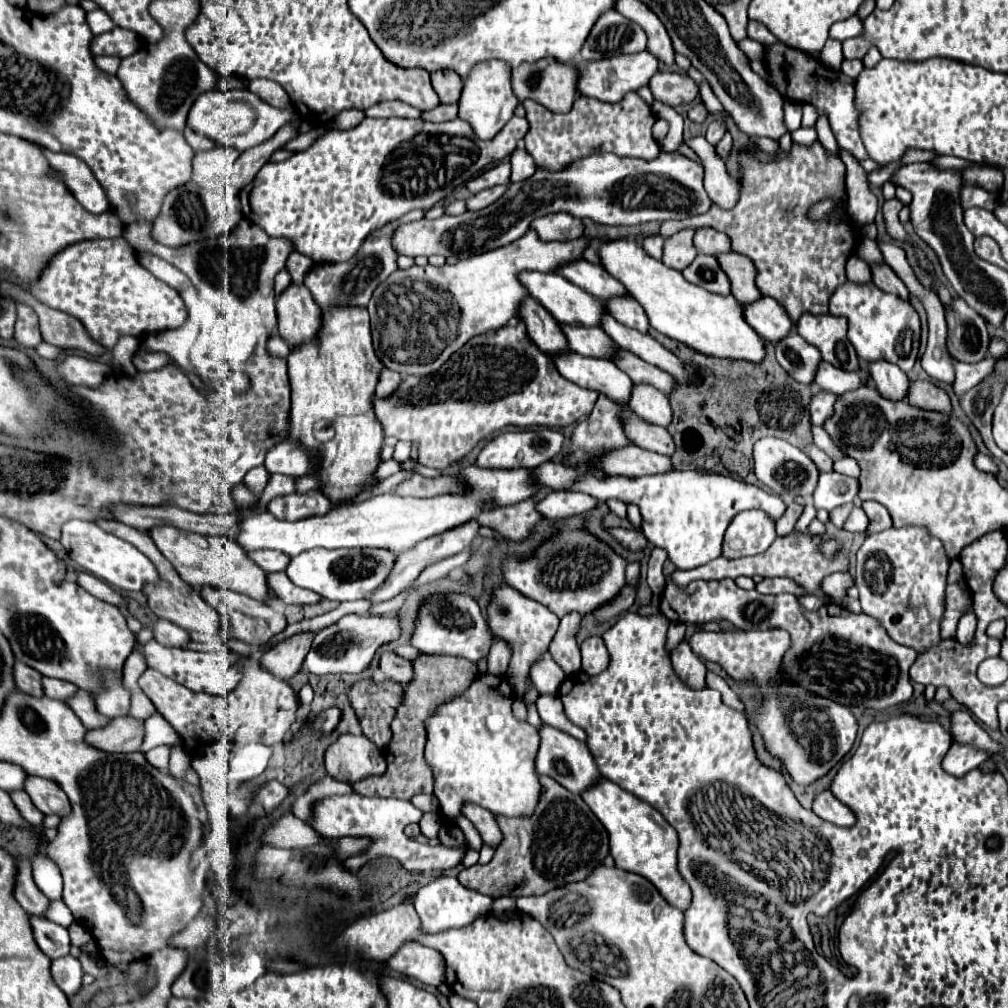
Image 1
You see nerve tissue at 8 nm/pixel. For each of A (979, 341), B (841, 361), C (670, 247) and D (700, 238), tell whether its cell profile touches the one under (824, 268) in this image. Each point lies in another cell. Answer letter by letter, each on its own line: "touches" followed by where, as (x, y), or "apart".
A: apart
B: touches (811, 314)
C: touches (680, 229)
D: touches (717, 230)

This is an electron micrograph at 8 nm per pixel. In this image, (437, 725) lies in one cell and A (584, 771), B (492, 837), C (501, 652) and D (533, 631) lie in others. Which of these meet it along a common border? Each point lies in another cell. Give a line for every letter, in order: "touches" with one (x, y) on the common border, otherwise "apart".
A: touches (536, 752)
B: touches (475, 804)
C: touches (497, 673)
D: touches (510, 684)

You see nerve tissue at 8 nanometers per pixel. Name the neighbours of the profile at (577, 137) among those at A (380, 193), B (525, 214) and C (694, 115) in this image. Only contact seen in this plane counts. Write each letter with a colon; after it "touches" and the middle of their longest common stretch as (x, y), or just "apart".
A: touches (528, 127)
B: touches (600, 153)
C: apart

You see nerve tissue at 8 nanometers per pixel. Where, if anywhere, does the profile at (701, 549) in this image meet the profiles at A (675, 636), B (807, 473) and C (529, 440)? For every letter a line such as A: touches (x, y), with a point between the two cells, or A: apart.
A: apart
B: touches (770, 490)
C: touches (545, 463)

